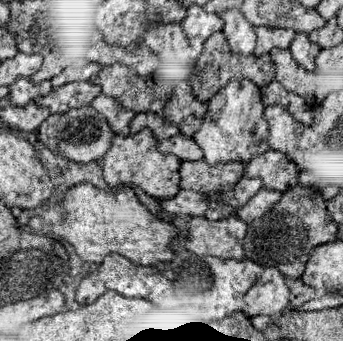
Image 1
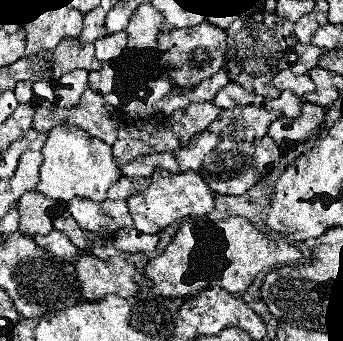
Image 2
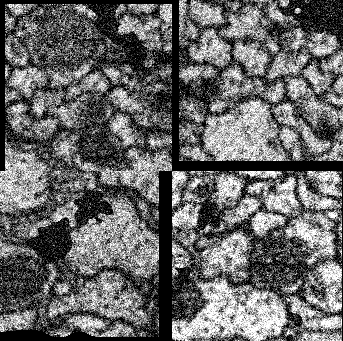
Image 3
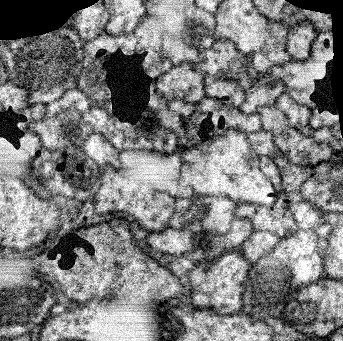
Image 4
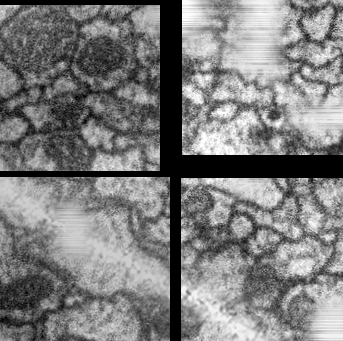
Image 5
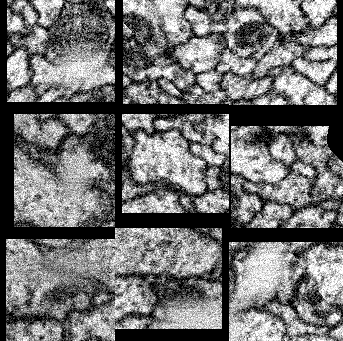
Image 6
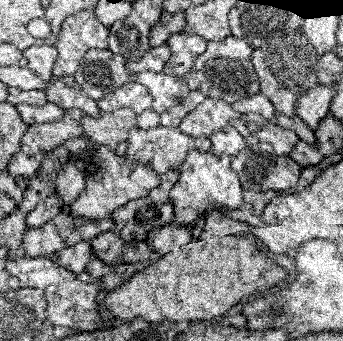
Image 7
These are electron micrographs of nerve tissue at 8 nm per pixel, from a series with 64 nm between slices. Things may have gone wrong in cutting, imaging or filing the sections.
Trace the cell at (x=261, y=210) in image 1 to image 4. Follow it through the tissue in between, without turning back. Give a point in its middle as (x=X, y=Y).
(x=259, y=243)

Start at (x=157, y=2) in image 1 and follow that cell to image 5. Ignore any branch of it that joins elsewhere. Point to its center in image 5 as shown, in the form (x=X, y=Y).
(x=148, y=48)

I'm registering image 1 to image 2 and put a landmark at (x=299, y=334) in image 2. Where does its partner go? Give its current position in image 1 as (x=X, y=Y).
(x=37, y=303)

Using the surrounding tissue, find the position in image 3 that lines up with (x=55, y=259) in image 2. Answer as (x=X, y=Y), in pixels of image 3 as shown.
(x=265, y=238)

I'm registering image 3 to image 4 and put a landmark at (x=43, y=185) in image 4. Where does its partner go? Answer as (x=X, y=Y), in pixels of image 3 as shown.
(x=60, y=160)

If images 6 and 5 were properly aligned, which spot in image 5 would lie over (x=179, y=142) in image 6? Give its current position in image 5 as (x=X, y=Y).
(x=138, y=160)

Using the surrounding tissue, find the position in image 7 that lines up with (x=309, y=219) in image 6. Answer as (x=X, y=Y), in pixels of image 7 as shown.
(x=36, y=267)

